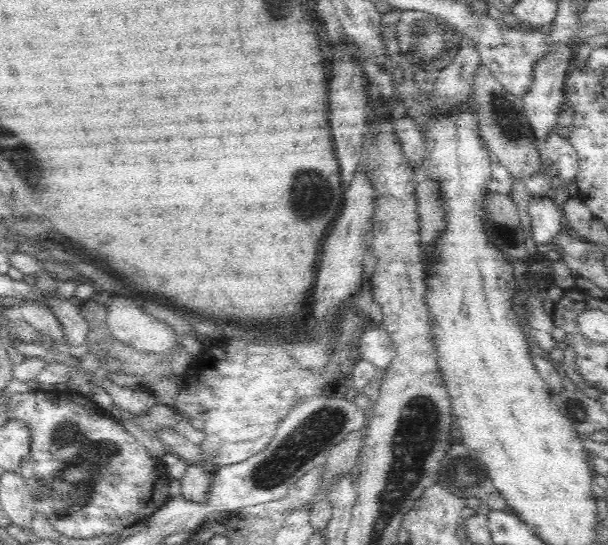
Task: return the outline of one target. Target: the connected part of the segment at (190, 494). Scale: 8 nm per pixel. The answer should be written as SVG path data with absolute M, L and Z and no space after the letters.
M189 464L180 479L181 496L193 503L207 501L213 468L203 464Z

